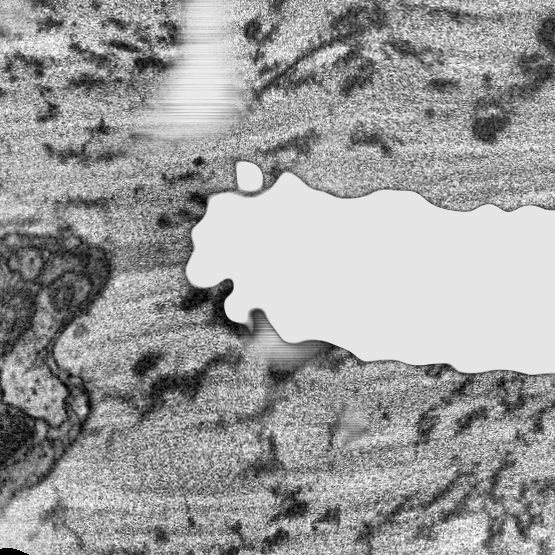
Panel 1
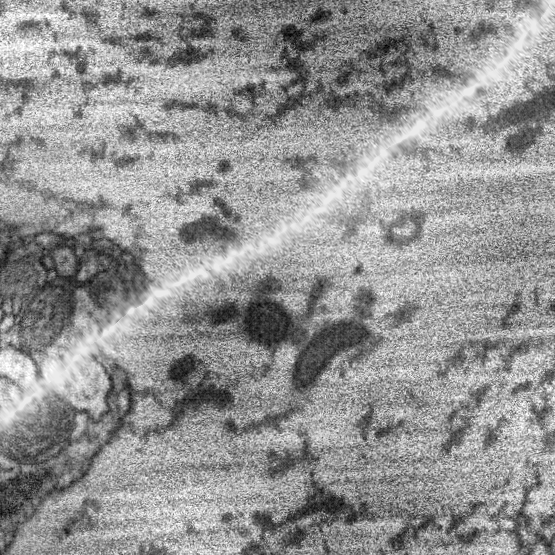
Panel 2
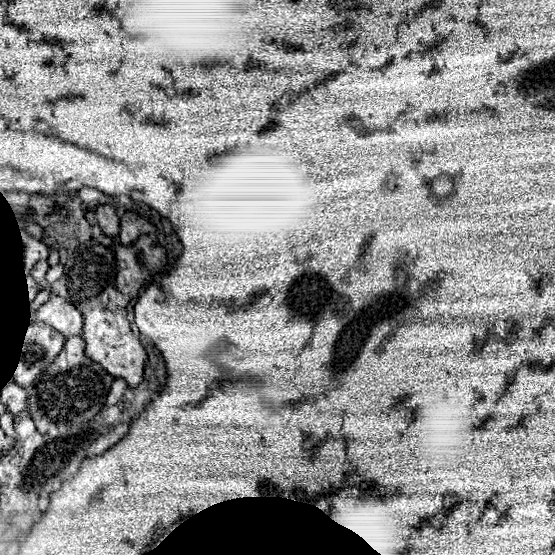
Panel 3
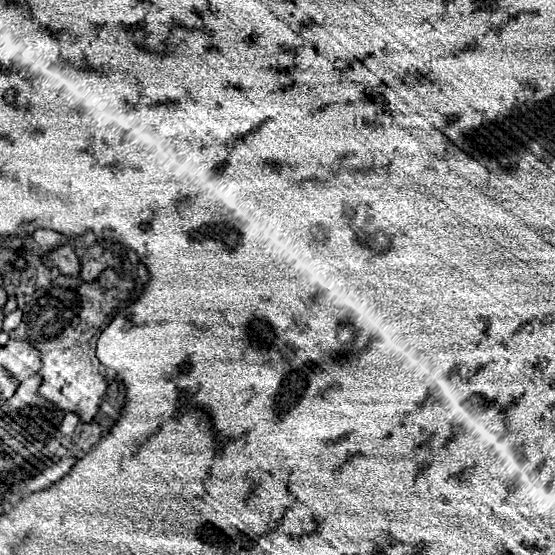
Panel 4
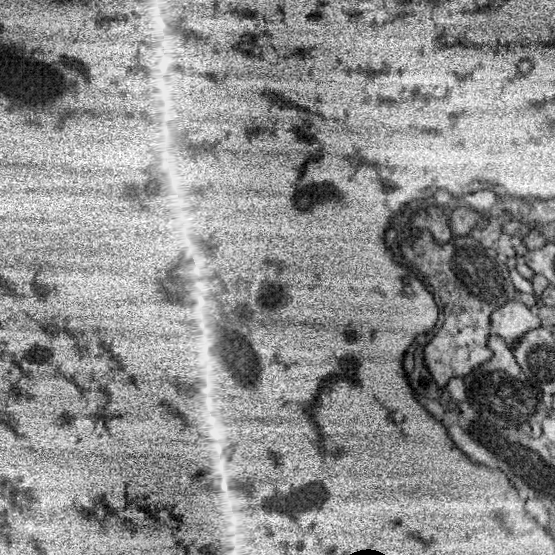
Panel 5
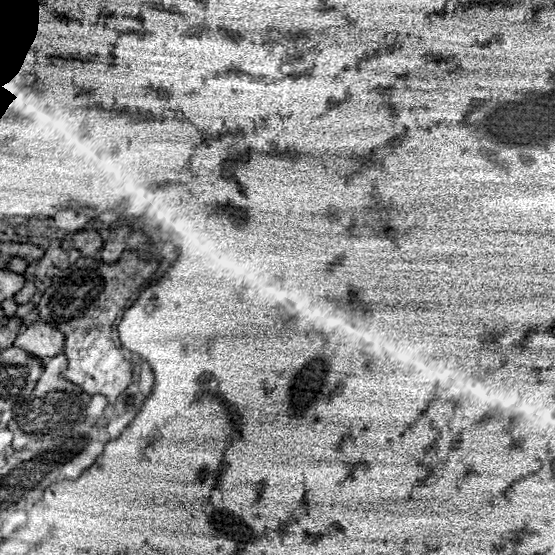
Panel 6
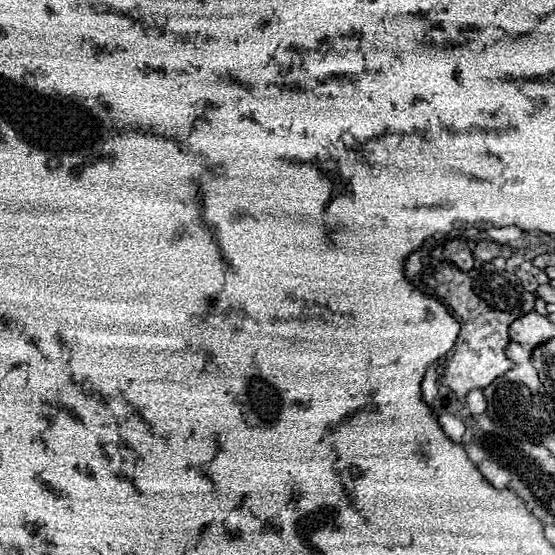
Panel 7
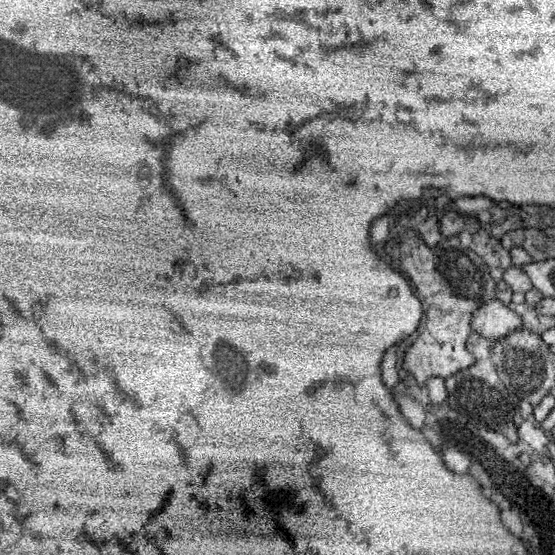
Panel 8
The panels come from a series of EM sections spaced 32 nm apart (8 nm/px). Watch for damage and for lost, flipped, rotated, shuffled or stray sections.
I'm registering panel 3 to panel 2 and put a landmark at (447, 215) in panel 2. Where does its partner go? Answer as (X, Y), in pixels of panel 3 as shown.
(481, 172)

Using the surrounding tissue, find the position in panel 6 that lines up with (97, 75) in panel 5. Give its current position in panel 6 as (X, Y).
(456, 115)

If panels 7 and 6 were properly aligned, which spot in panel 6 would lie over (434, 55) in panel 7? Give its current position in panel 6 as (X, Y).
(132, 44)

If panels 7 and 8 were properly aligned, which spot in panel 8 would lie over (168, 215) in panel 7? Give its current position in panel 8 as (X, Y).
(133, 179)

